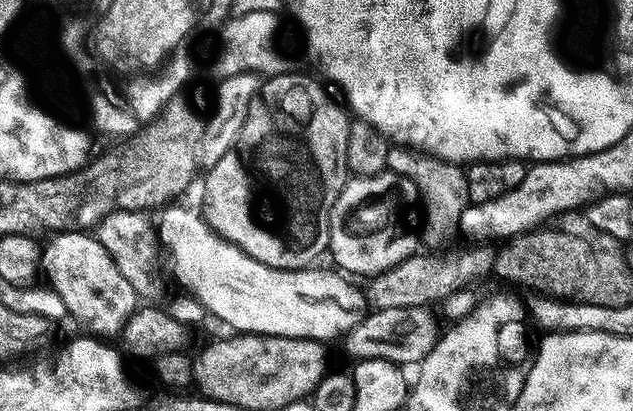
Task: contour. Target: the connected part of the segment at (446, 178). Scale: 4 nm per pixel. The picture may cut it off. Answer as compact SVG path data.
M393 146L387 153L387 168L403 175L418 190L417 202L422 203L420 243L427 252L438 253L460 235L460 217L470 203L465 170L459 164L421 154L413 149Z

